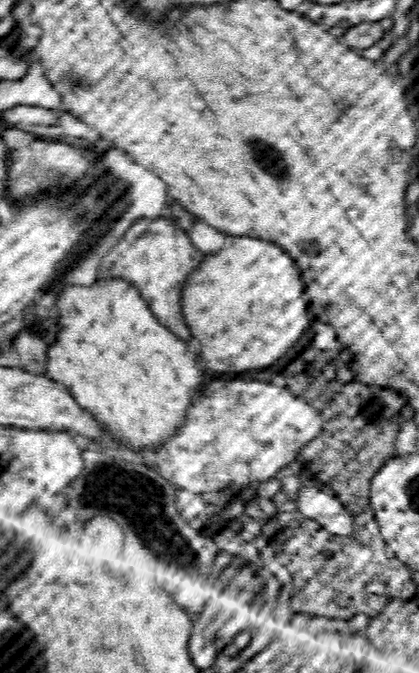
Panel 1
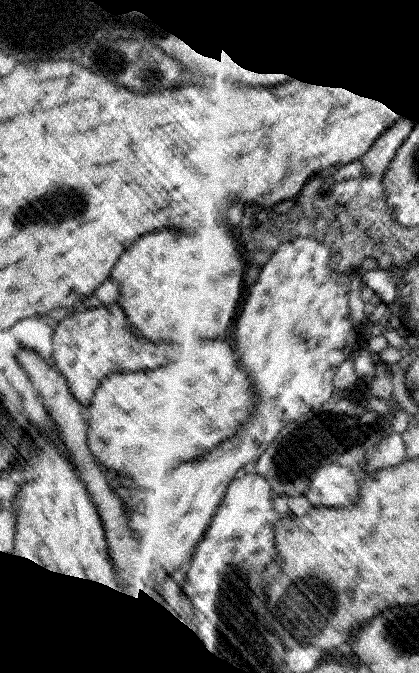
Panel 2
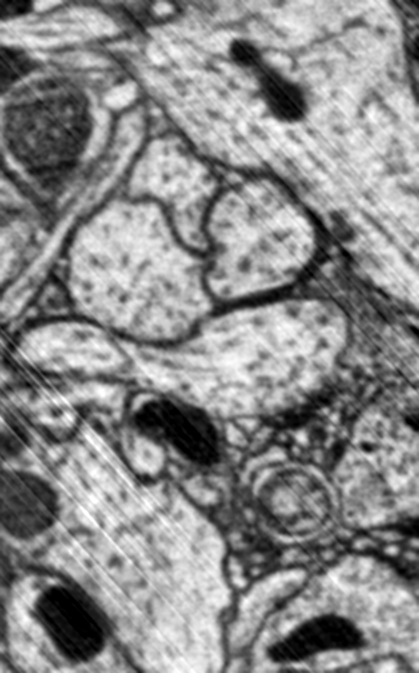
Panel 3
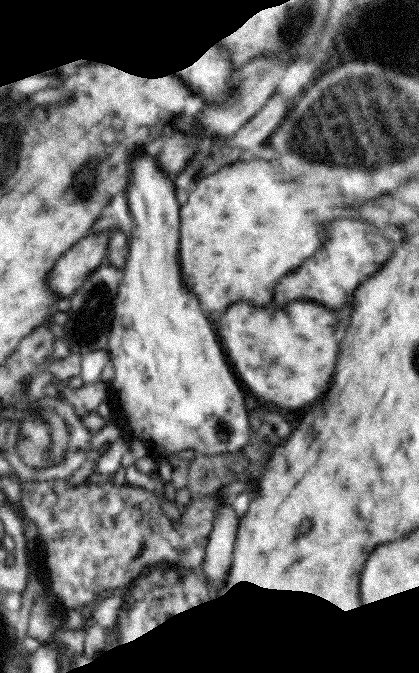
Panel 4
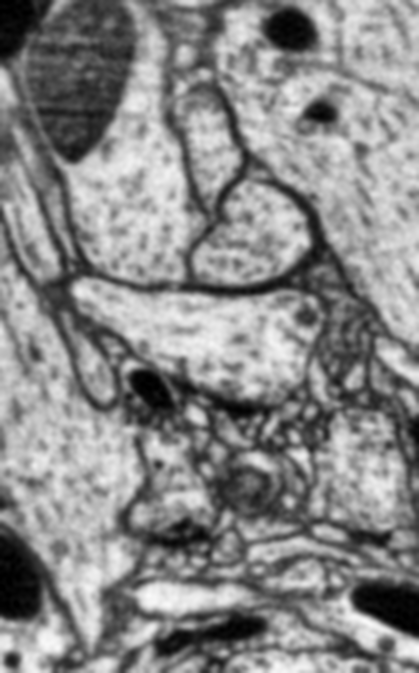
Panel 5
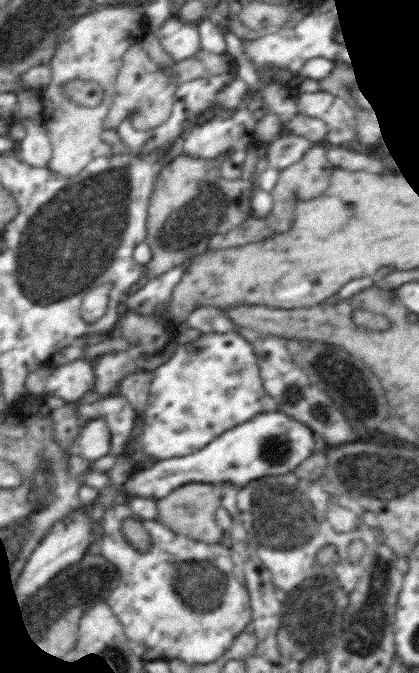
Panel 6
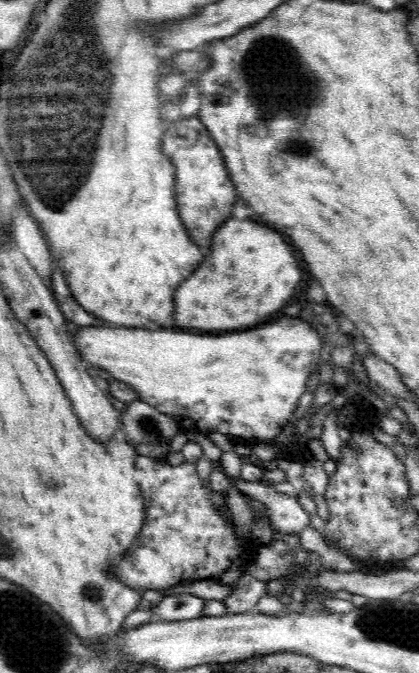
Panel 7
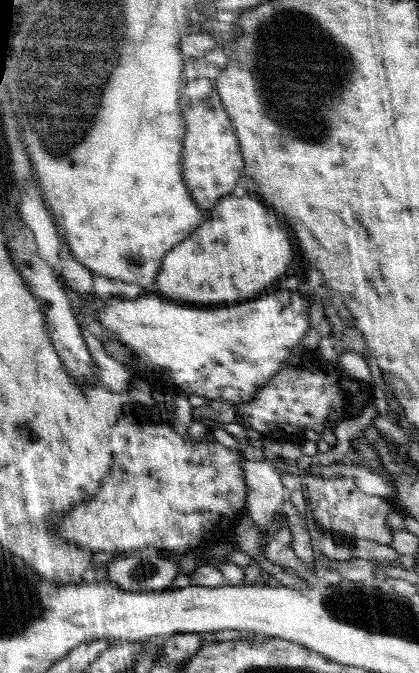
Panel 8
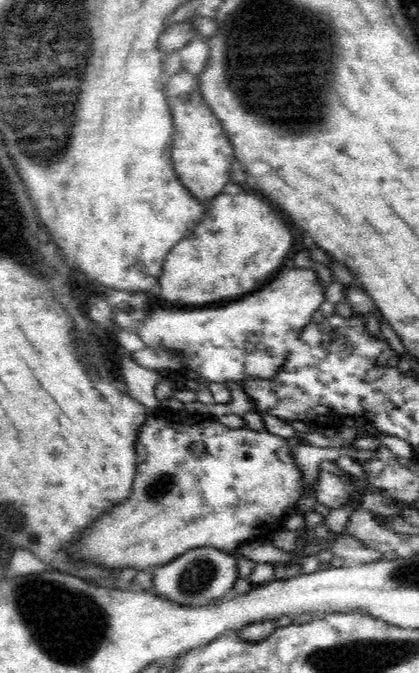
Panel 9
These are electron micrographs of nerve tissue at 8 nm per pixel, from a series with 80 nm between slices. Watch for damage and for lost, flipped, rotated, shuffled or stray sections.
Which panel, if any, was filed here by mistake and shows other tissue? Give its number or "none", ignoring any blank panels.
6

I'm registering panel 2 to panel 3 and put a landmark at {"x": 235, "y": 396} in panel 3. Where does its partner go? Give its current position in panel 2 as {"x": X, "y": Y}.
{"x": 311, "y": 375}

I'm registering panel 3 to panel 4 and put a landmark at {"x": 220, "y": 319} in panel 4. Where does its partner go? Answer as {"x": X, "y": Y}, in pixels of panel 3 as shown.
{"x": 211, "y": 300}

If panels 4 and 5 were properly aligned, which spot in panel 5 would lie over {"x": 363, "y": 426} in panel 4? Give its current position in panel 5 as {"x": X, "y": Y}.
{"x": 358, "y": 190}

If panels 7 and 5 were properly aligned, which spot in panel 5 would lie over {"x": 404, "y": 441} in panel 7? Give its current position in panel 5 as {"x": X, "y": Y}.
{"x": 403, "y": 414}

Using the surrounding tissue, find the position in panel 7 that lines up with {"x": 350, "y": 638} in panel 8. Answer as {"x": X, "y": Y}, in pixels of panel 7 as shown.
{"x": 388, "y": 653}

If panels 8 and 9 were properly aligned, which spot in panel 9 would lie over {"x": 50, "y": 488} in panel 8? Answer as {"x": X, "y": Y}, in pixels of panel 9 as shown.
{"x": 94, "y": 508}

